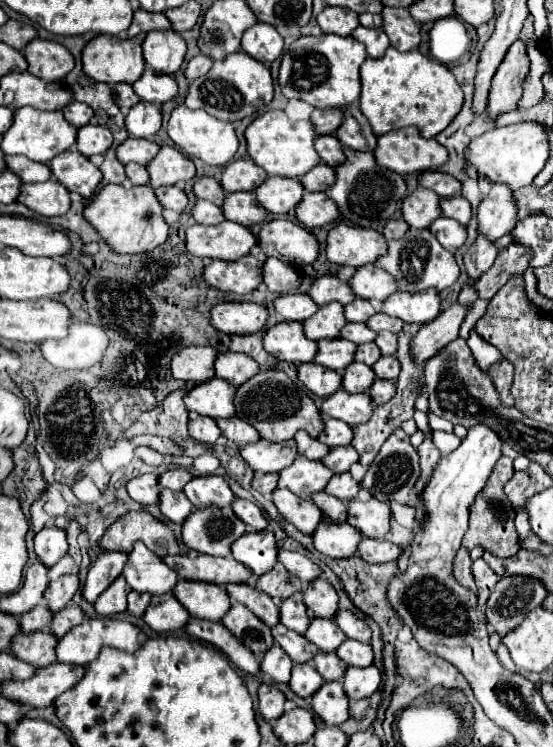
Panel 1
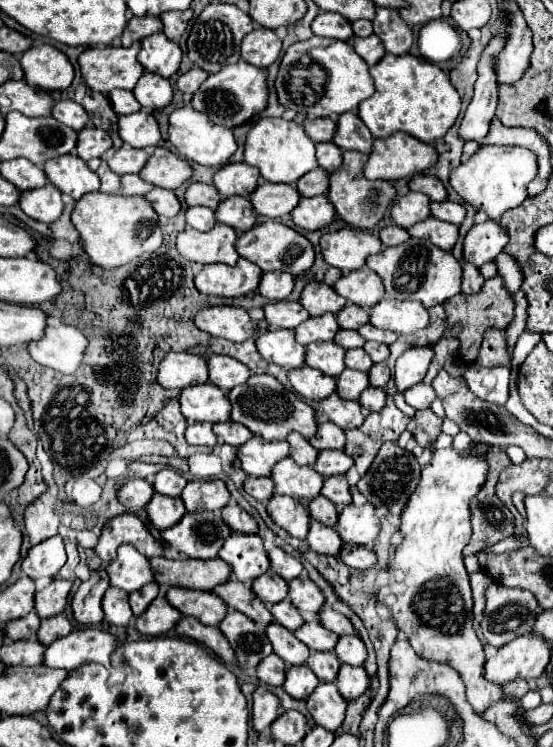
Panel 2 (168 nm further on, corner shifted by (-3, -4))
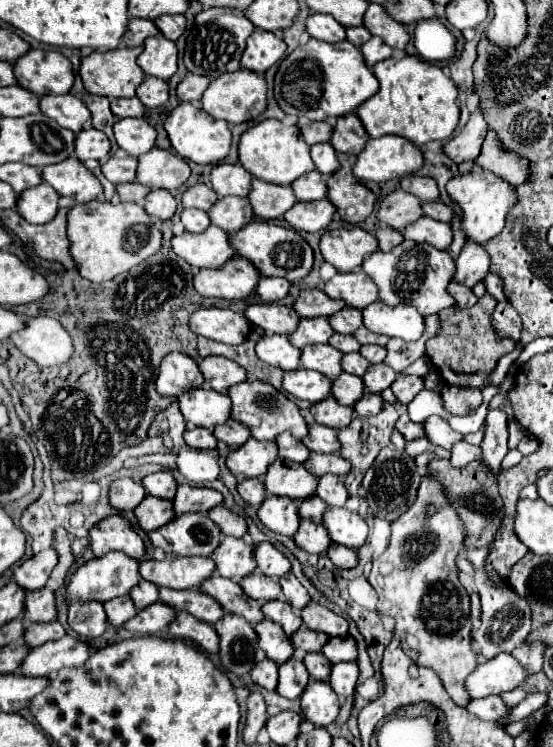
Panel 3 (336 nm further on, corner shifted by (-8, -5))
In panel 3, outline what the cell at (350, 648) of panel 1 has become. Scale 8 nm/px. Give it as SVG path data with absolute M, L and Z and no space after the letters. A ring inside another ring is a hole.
M352 636L330 638L328 644L322 648L322 652L330 662L346 662L346 660L356 662L358 658L358 646Z

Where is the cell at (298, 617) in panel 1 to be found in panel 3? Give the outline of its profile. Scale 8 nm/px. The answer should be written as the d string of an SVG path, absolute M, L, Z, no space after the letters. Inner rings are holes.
M272 600L272 602L266 602L262 606L262 612L266 618L278 622L284 632L288 636L292 636L300 626L302 626L302 620L300 620L300 614L286 602L286 600Z

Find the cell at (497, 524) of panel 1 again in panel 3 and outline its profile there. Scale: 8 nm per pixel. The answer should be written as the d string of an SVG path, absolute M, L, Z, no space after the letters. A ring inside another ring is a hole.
M432 460L428 464L428 470L448 488L448 494L452 496L450 498L452 506L458 512L458 516L466 528L466 542L464 542L466 548L490 546L492 540L496 538L496 532L504 518L504 504L498 494L498 482L492 476L492 472L488 472L478 460L474 460L462 468L454 468L448 460Z

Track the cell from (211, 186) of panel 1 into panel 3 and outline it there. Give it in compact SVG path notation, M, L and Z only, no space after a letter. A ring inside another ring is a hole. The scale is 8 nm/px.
M196 184L188 188L182 196L182 206L184 208L200 208L200 210L210 210L216 202L216 192L206 186L206 184Z

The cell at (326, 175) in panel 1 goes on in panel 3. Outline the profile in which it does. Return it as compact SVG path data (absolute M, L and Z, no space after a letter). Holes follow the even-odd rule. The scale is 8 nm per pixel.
M316 170L300 176L298 180L292 182L292 190L294 196L300 202L312 202L312 200L320 200L326 198L326 184L324 184L324 176Z

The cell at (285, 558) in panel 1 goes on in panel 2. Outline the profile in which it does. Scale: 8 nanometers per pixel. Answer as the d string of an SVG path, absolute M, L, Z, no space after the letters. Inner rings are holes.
M271 547L267 551L267 557L269 557L269 563L271 563L271 569L281 575L285 581L291 581L295 577L299 577L303 573L303 565L301 561L297 561L295 557L287 555L283 549L279 547Z

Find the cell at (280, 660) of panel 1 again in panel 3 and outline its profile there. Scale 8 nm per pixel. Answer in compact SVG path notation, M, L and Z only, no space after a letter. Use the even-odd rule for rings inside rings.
M262 660L260 664L256 664L252 668L250 678L252 678L254 684L258 684L266 690L274 690L276 680L278 680L278 664L274 660Z

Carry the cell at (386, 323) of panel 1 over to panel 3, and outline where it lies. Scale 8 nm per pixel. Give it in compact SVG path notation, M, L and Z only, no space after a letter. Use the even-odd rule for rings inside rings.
M358 328L358 330L354 332L354 336L356 336L356 340L358 340L360 344L378 344L378 346L386 346L388 340L390 340L388 336L368 332L368 328Z

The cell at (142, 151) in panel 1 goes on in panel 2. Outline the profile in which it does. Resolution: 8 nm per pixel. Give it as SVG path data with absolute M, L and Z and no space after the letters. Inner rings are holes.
M121 147L111 159L107 159L107 165L117 175L137 173L147 163L149 153L145 149L133 149L133 147Z

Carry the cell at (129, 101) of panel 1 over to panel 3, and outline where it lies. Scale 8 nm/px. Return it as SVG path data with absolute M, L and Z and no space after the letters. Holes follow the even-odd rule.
M112 98L110 108L116 118L140 118L144 116L144 106L142 102L134 98Z

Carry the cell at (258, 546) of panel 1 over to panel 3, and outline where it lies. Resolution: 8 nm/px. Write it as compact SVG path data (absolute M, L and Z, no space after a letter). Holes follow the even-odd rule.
M224 536L220 546L214 550L212 560L216 562L216 570L220 576L240 582L244 576L252 574L256 568L254 546L246 544L242 538Z

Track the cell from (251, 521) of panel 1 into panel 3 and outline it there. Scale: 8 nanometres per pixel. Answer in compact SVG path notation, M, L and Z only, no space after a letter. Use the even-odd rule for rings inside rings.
M218 506L218 508L212 508L210 512L210 518L220 526L220 530L226 534L226 536L236 536L236 538L242 538L244 534L248 534L248 524L246 524L246 518L232 512L230 508L226 506Z

